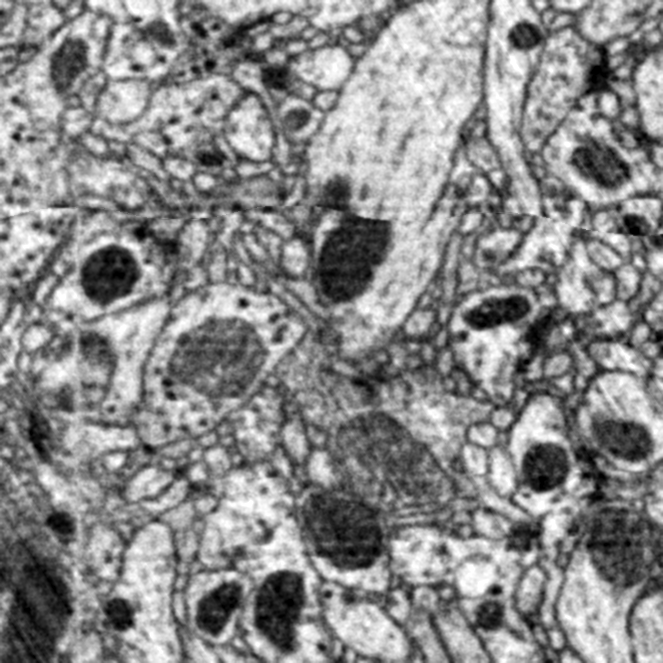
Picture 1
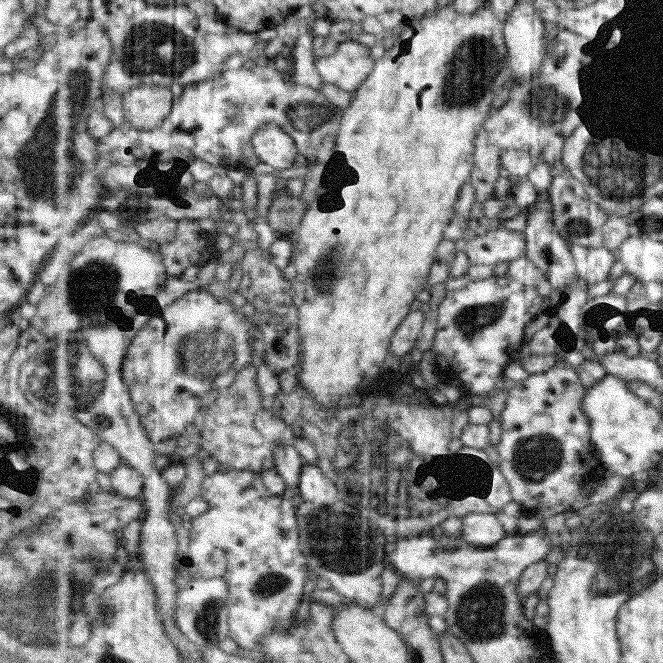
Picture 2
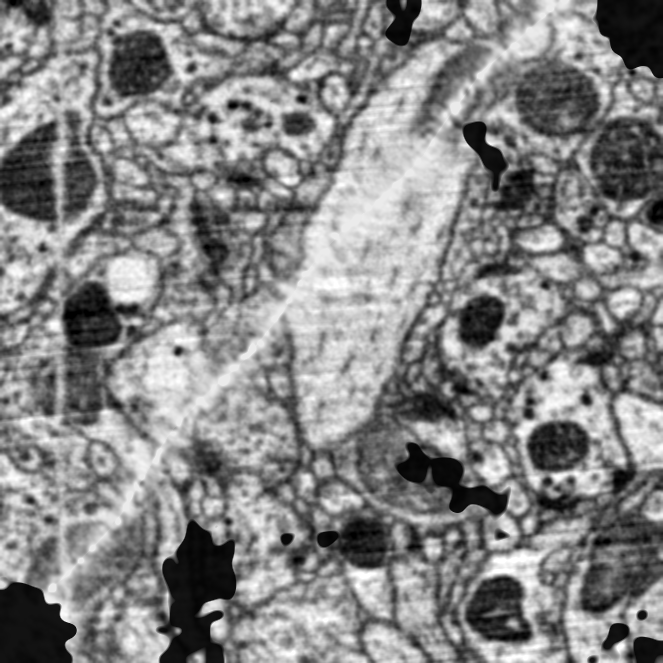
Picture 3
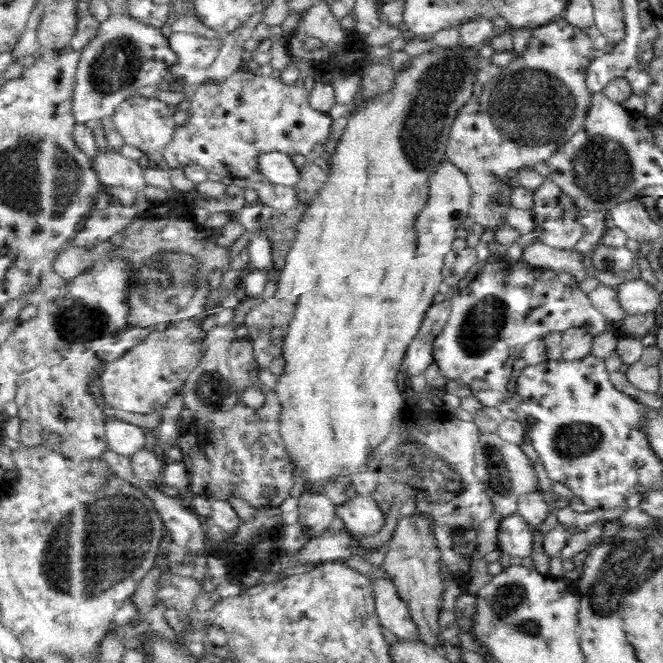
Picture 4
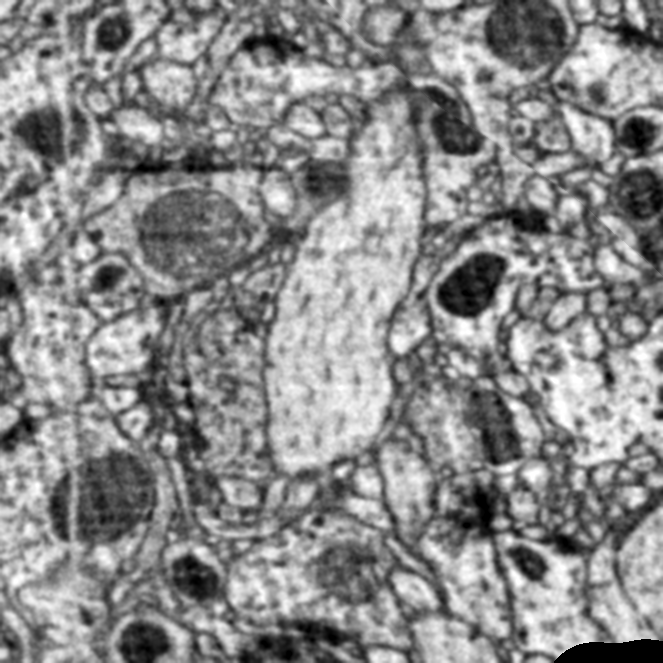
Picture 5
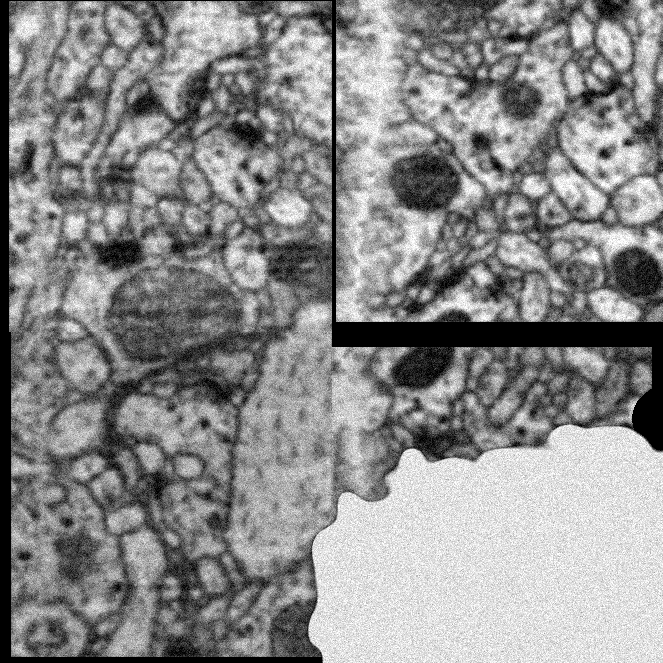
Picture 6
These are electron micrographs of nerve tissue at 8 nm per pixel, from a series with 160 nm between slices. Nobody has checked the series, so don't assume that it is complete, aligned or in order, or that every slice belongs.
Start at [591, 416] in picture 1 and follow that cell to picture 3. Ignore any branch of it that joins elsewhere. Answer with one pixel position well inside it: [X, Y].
[656, 442]

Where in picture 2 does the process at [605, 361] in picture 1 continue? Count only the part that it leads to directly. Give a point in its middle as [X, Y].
[619, 366]

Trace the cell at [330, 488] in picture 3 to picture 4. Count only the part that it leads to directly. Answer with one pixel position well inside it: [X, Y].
[363, 516]

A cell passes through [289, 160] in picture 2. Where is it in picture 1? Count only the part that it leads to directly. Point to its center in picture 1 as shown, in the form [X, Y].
[248, 129]

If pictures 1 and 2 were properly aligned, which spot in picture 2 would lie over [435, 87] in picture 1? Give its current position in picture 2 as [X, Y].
[451, 88]

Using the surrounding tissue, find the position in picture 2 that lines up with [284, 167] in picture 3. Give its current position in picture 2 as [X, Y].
[286, 157]

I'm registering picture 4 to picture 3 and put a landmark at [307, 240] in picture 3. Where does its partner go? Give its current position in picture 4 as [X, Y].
[291, 232]

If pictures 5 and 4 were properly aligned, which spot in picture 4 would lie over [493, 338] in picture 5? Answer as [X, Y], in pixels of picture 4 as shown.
[500, 383]

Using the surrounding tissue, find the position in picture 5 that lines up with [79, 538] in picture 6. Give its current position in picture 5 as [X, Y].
[109, 469]

